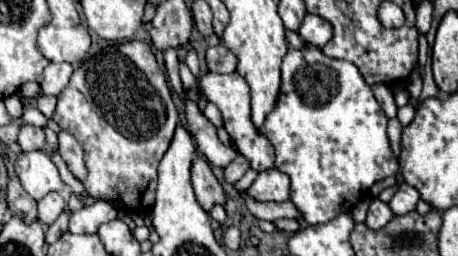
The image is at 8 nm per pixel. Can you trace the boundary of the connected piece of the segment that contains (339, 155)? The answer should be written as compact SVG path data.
M304 44L300 50L288 50L282 62L280 94L272 112L266 114L262 132L274 144L274 166L292 180L290 202L294 202L310 226L326 224L340 212L350 212L374 182L398 172L398 160L386 136L386 122L388 118L382 114L382 106L378 106L372 88L352 62L328 58L322 54L322 48L314 44Z

